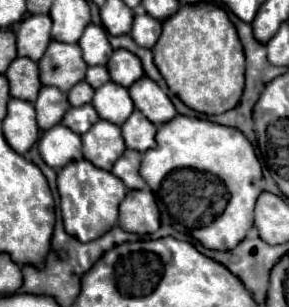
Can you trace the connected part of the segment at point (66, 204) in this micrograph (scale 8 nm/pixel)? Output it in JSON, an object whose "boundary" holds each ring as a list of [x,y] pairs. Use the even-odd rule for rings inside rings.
{"boundary":[[[86,159],[72,161],[68,167],[62,167],[58,173],[58,193],[60,209],[64,219],[64,229],[68,235],[80,239],[82,243],[102,237],[118,221],[118,205],[126,197],[126,187],[110,171],[98,169]]]}

